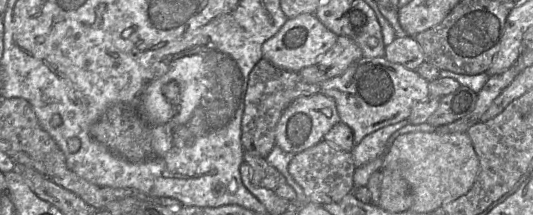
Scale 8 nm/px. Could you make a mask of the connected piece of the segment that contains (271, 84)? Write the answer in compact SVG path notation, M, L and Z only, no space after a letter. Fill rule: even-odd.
M262 58L249 74L241 122L244 151L266 158L276 145L276 126L286 108L297 98L321 92L321 85L305 82L298 72L280 68Z

